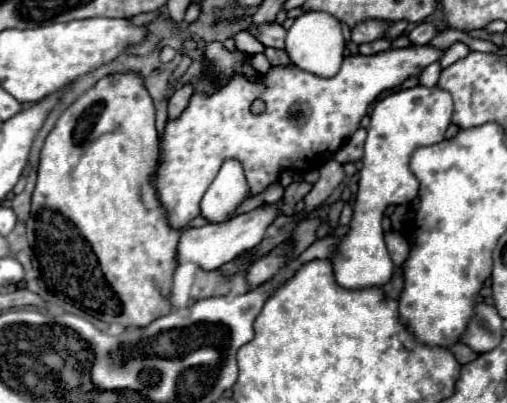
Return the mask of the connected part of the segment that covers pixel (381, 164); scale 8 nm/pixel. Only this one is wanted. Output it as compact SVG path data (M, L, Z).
M416 85L412 89L386 95L382 101L378 101L374 105L370 117L372 117L372 121L368 127L366 143L364 143L364 157L362 157L362 169L360 169L360 189L356 193L350 233L344 235L342 245L336 249L336 257L332 259L336 281L346 289L360 289L360 287L372 287L372 285L382 287L392 279L394 263L386 251L386 245L384 245L384 231L380 225L382 215L390 203L410 203L418 195L420 183L418 183L416 175L410 171L410 155L418 147L444 141L444 133L446 133L450 119L452 119L452 97L448 91L444 91L440 87L430 89L430 87Z

